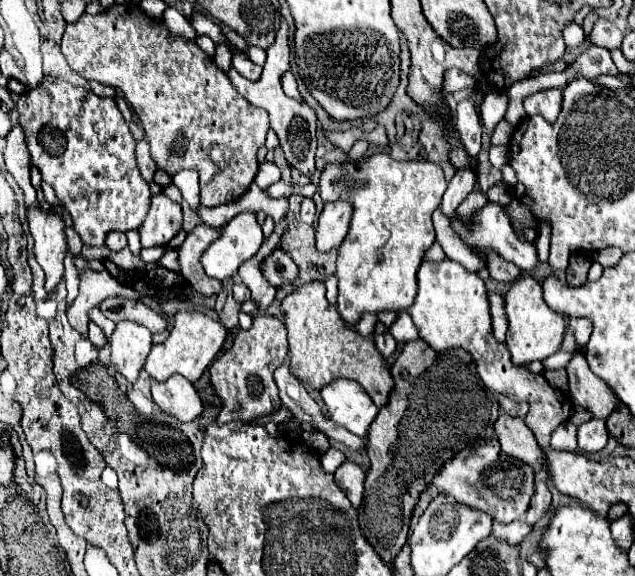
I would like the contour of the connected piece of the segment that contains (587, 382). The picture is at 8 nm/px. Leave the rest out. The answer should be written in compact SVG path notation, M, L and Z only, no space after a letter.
M573 353L573 359L567 365L567 373L571 395L579 401L581 407L591 411L593 417L607 419L619 407L619 397L603 379L599 379L589 369L583 353Z

